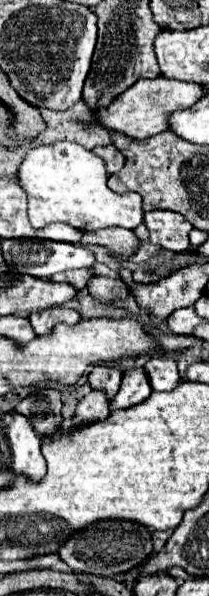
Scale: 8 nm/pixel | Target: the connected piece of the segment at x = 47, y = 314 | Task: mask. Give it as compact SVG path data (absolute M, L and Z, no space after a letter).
M55 306L55 308L45 308L41 312L35 312L29 316L33 330L41 336L51 332L51 328L57 322L65 322L65 324L77 324L81 320L81 314L77 310L69 310L63 306Z

